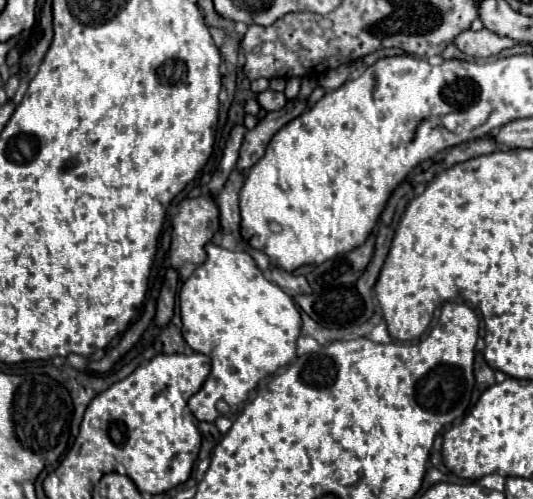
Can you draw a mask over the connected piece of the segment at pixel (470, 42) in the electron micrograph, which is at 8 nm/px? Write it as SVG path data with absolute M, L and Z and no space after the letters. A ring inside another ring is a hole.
M481 29L481 31L463 31L457 39L455 39L455 45L465 51L469 57L491 57L491 55L499 55L503 49L509 49L515 45L513 39L509 37L501 37L501 35L495 35L493 31L487 31L487 29Z

